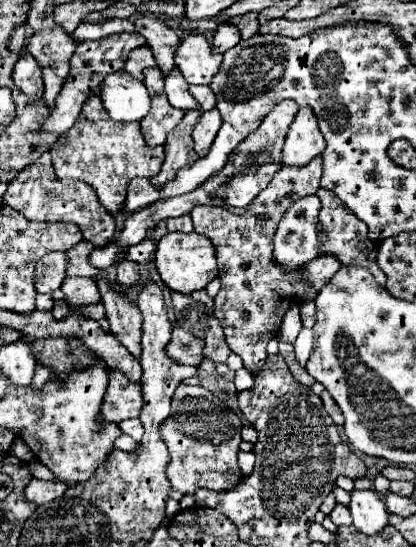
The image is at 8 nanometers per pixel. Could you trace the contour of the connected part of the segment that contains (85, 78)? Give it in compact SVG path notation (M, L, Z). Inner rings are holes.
M122 32L122 34L108 36L104 40L86 40L86 42L82 42L76 48L74 56L70 58L68 80L64 82L64 88L62 88L60 96L56 98L56 106L50 108L50 114L44 120L44 124L42 124L42 132L52 132L52 134L64 134L64 132L68 132L72 128L72 124L76 122L76 116L80 114L80 108L82 108L84 100L88 98L88 94L98 92L98 86L104 80L104 76L108 72L116 72L116 70L124 68L124 60L126 60L128 52L134 50L134 48L138 48L138 46L144 46L144 44L146 44L146 40L140 34L136 34L136 32L132 32L132 34ZM112 46L124 46L116 58L110 58L110 48Z

